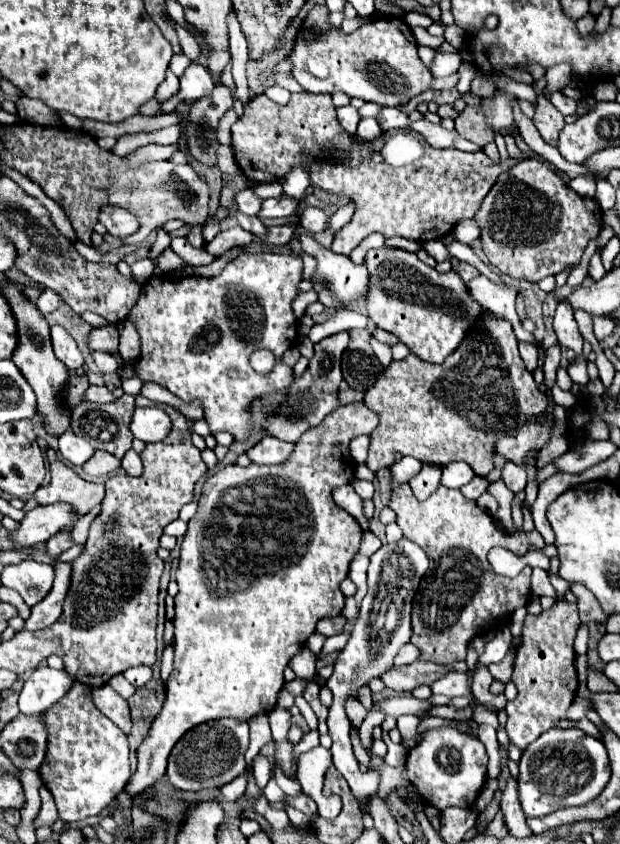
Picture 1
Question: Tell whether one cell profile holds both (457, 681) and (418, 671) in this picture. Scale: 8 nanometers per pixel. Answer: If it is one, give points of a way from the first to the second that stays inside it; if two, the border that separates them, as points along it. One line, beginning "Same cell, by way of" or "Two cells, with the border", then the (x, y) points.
Two cells, with the border (431, 687), (437, 680), (443, 678), (443, 676), (445, 676), (445, 674), (448, 674), (450, 671), (468, 671)

